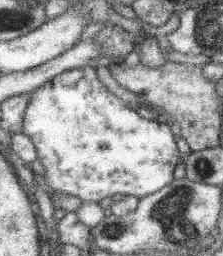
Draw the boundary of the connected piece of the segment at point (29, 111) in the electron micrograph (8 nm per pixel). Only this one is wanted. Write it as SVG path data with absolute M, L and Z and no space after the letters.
M87 64L69 68L29 93L22 133L32 142L36 158L44 168L44 175L39 179L43 188L76 196L84 202L98 203L116 194L140 199L156 193L173 179L180 156L165 122L140 117L135 109L110 93L98 81L96 67Z

